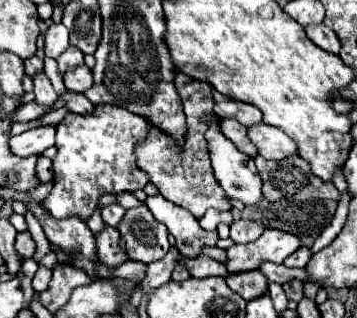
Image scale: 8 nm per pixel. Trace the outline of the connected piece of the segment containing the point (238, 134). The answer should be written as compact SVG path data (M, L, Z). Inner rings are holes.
M226 118L226 120L220 122L220 128L222 128L222 134L224 134L228 140L232 140L232 142L238 146L238 150L242 150L246 156L254 158L254 156L258 154L256 146L254 146L252 140L248 138L248 128L246 128L246 126L242 126L240 122L236 122L234 118Z

